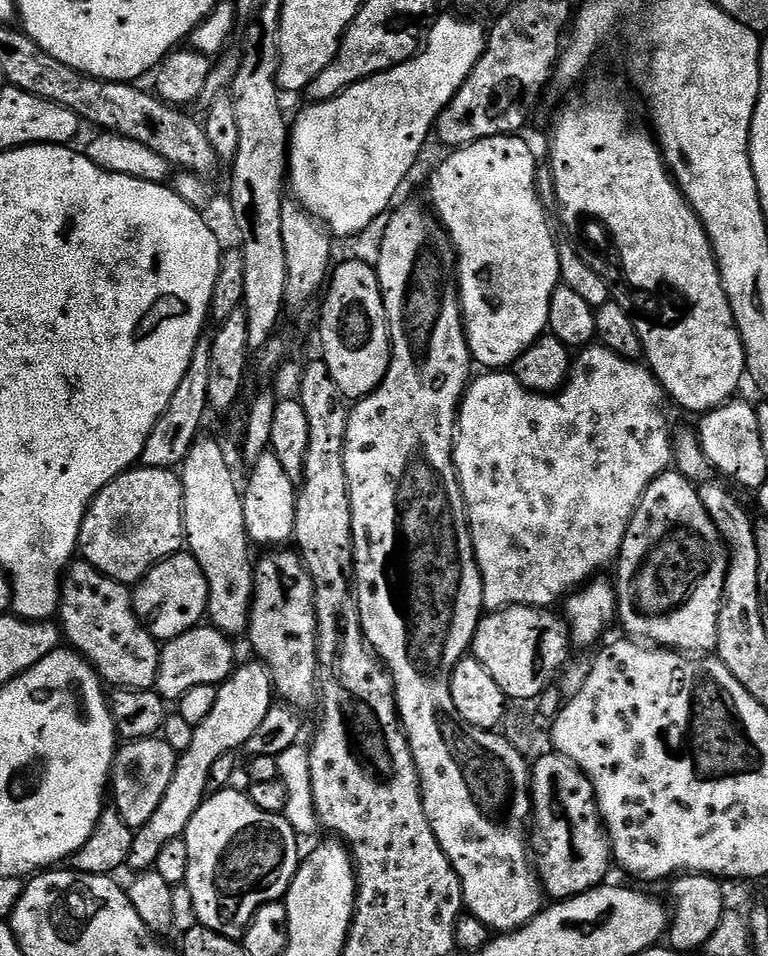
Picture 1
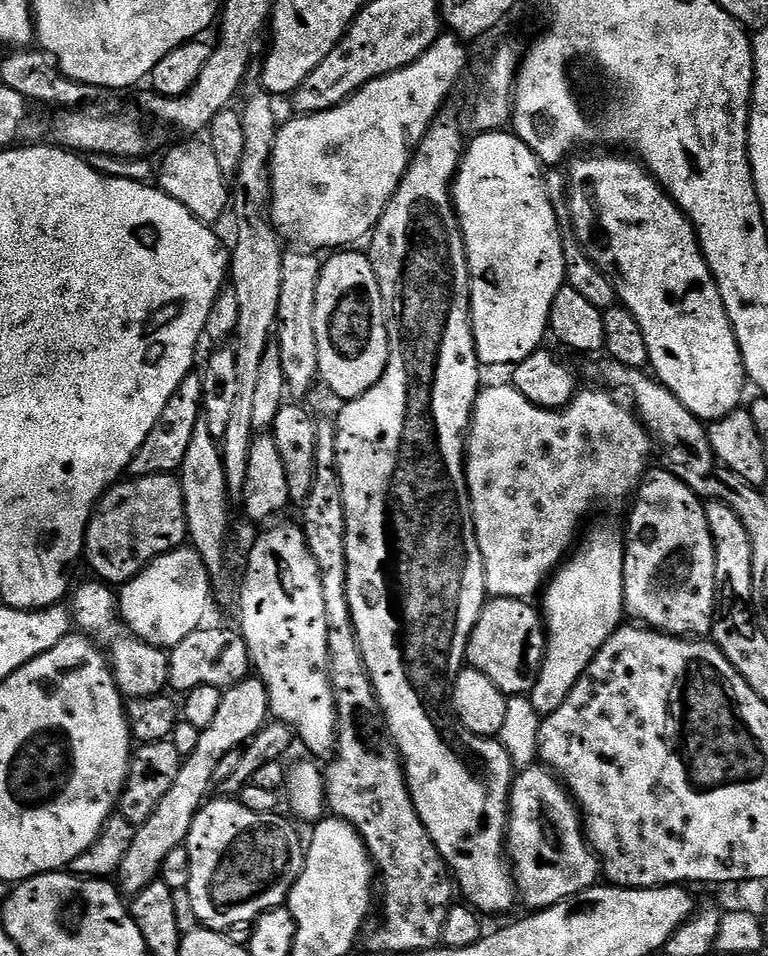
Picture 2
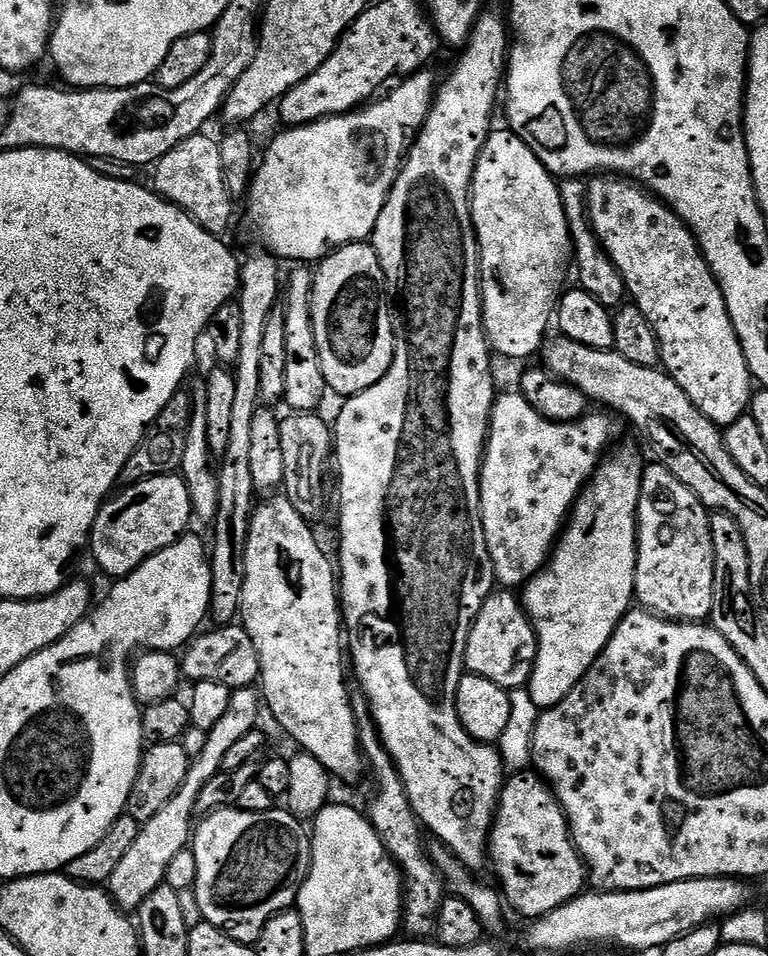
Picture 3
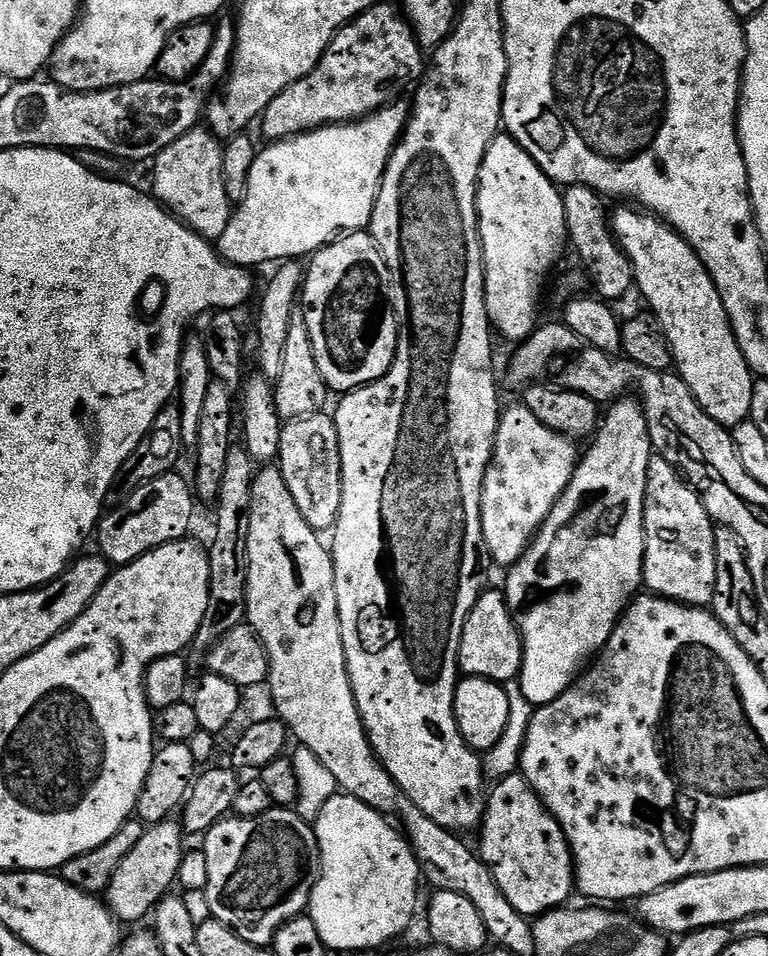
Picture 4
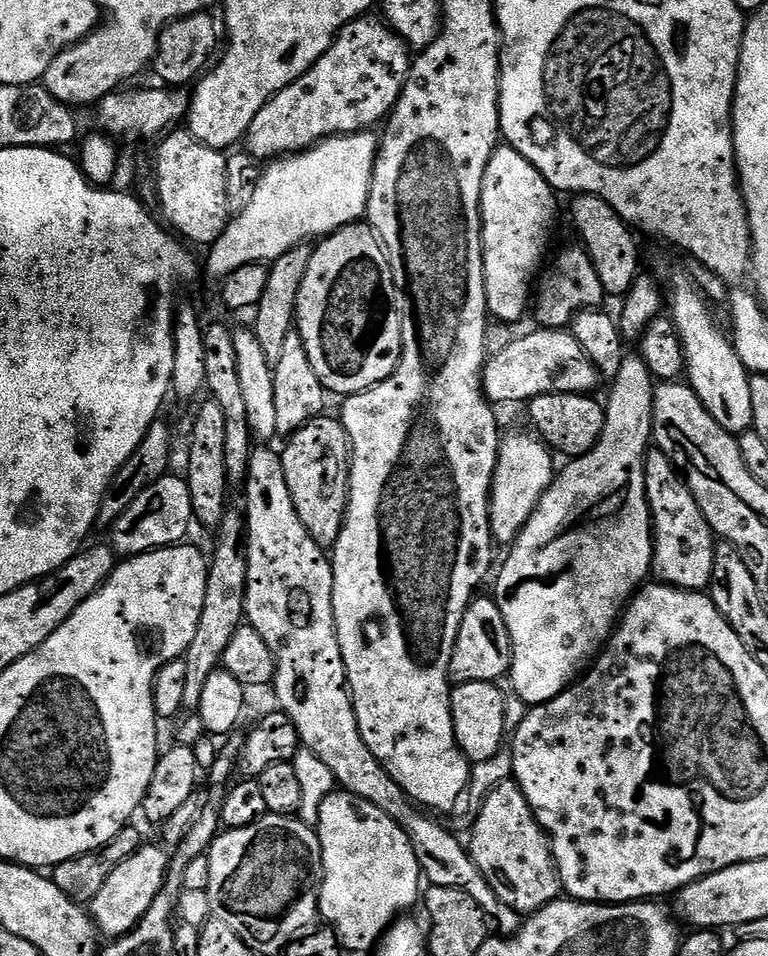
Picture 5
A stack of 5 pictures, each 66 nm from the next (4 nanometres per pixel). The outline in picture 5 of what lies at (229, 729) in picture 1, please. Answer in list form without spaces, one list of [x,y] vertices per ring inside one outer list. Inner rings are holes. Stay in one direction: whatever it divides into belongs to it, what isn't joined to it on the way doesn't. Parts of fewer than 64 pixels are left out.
[[[145,843],[130,858],[126,858],[122,866],[112,871],[110,878],[106,878],[106,886],[98,890],[98,898],[94,898],[90,905],[90,915],[103,935],[105,932],[108,938],[125,936],[144,917],[146,910],[150,910],[154,898],[158,898],[164,881],[168,879],[170,863],[169,853],[160,848]]]

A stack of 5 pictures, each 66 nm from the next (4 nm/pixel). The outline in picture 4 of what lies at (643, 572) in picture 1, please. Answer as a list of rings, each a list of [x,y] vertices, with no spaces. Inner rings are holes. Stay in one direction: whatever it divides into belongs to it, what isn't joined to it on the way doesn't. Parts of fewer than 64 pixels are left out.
[[[653,455],[644,499],[643,587],[651,595],[693,608],[711,605],[716,570],[700,568],[700,524],[708,523],[708,511],[700,507],[700,495],[692,485],[663,456]]]

